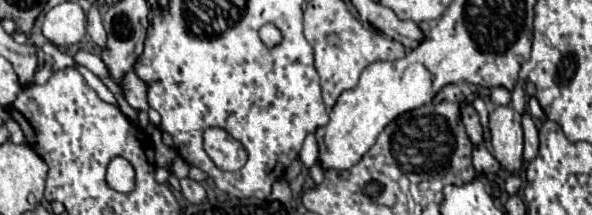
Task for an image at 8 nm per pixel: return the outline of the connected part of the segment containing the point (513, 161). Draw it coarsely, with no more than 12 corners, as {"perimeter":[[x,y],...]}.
{"perimeter":[[512,106],[490,114],[492,154],[508,172],[524,164],[520,116]]}

